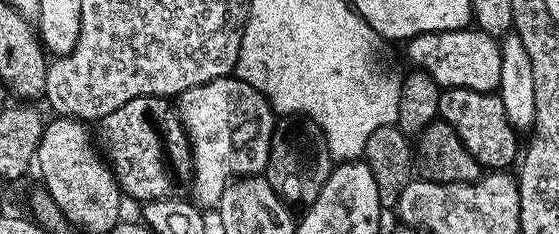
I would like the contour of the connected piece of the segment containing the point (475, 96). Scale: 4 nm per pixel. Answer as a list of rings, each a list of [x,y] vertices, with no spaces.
[[[449,87],[439,93],[439,118],[444,119],[461,139],[461,145],[479,162],[483,169],[507,169],[516,162],[521,143],[515,140],[517,131],[506,119],[505,109],[498,94],[490,91],[474,91],[464,87]]]

